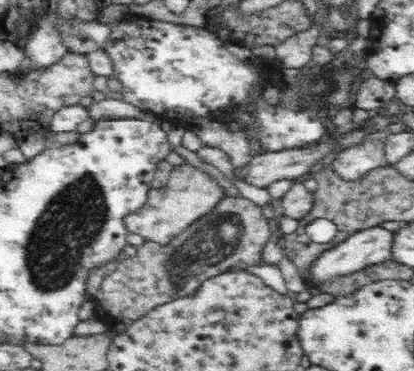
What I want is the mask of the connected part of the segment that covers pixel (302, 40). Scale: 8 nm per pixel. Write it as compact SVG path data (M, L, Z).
M313 27L273 44L278 67L300 69L305 66L311 57L311 46L317 42L318 33L318 29Z

